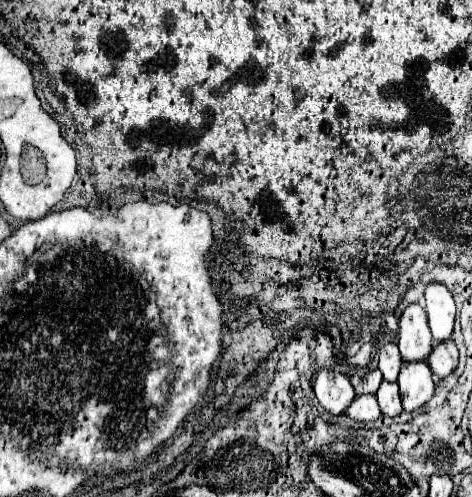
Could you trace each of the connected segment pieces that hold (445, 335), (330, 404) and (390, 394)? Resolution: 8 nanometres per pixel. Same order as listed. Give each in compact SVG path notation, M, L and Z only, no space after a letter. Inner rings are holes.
M432 282L424 294L424 310L428 314L428 324L434 336L434 342L450 340L456 316L456 304L452 294L442 282Z
M330 370L316 372L314 392L322 408L332 416L344 414L348 410L348 404L352 404L352 398L356 396L348 376Z
M382 382L380 390L376 392L380 410L384 416L396 418L402 414L402 400L400 400L400 392L398 392L398 384L390 384L390 382Z

